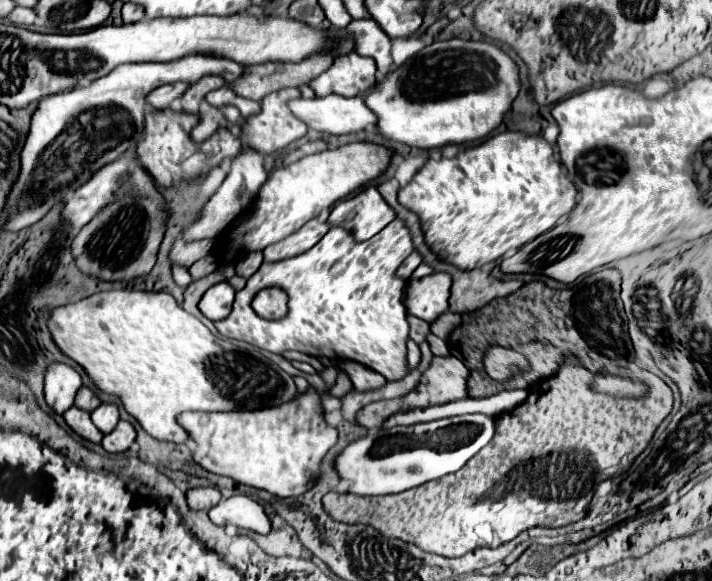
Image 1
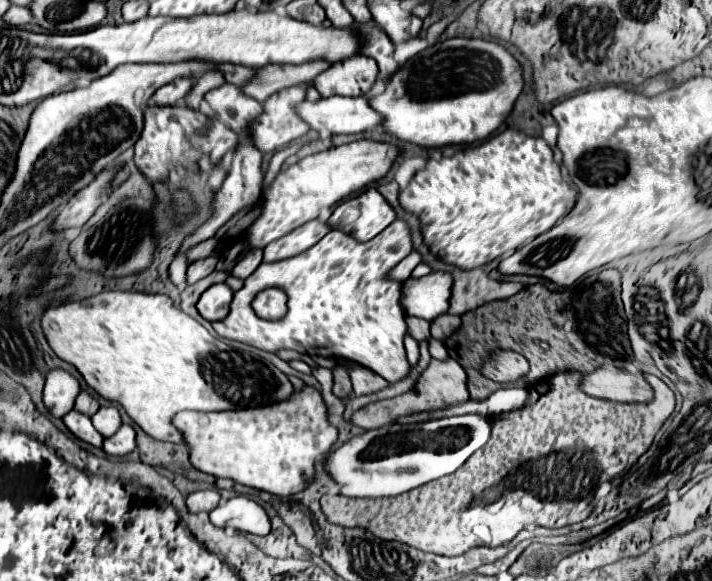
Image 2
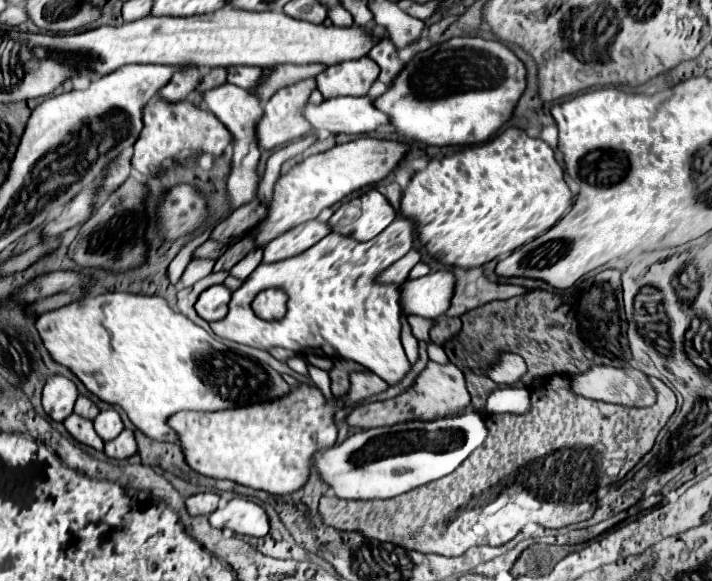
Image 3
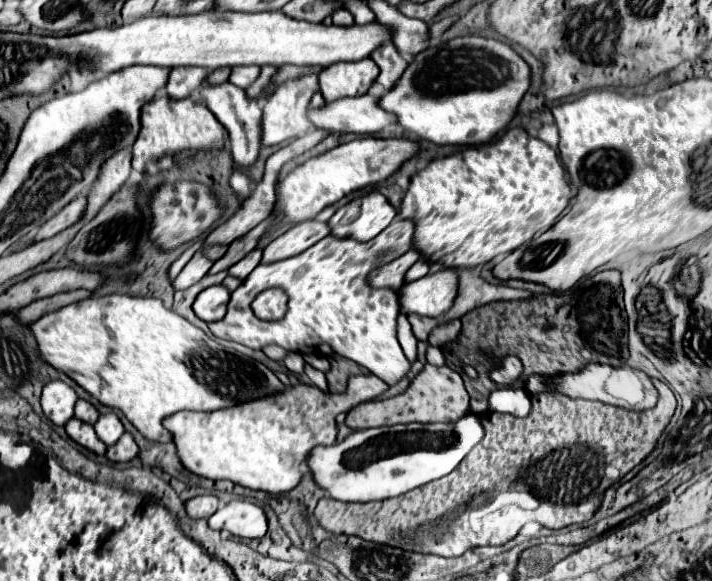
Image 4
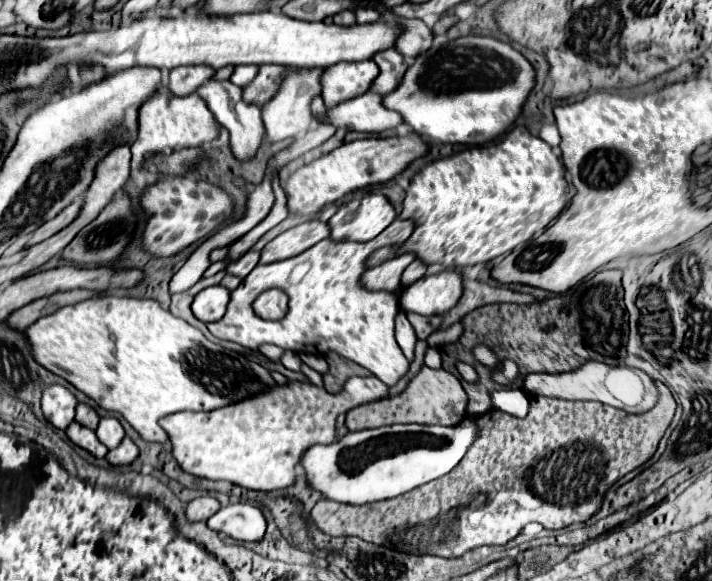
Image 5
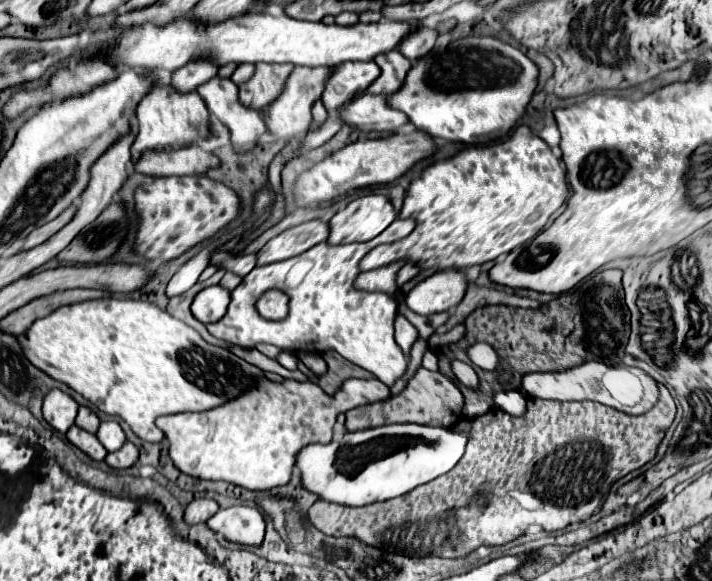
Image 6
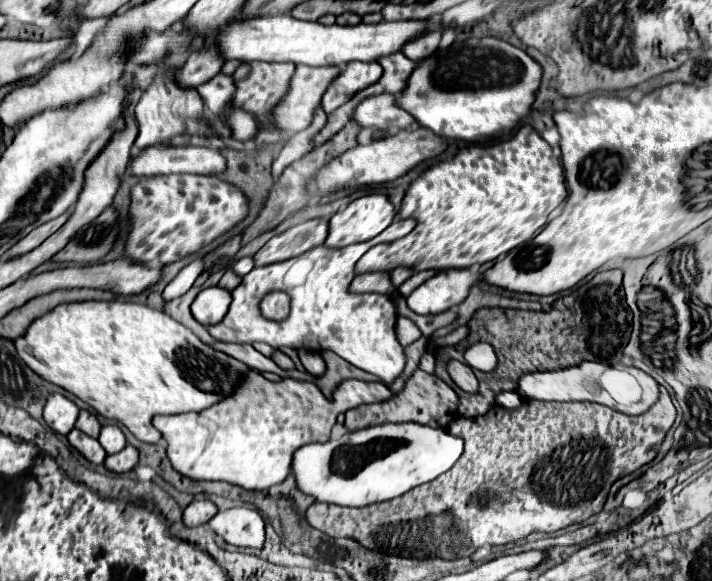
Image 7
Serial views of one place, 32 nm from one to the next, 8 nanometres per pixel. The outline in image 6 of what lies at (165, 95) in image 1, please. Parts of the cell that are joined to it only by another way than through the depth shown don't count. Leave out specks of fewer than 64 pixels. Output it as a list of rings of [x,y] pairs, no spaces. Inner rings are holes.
[[[204,58],[204,60],[190,60],[186,66],[178,68],[172,74],[172,86],[178,92],[192,92],[200,84],[208,82],[210,78],[214,78],[216,74],[218,74],[216,62],[212,62],[208,58]]]

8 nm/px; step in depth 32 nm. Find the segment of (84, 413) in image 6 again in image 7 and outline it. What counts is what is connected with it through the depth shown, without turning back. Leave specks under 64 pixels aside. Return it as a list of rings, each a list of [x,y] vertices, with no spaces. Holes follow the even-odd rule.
[[[86,410],[80,412],[80,416],[78,416],[78,420],[76,420],[76,428],[78,428],[80,432],[92,436],[92,438],[98,438],[98,434],[100,434],[100,422],[98,422],[98,418],[96,418],[94,414],[86,412]]]

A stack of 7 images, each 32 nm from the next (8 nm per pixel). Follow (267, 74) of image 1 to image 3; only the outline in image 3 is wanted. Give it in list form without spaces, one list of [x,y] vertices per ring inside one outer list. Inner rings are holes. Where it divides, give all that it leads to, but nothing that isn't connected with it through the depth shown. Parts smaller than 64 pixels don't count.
[[[282,64],[282,66],[276,66],[272,68],[272,74],[266,78],[264,84],[260,84],[254,94],[260,98],[260,100],[268,100],[278,88],[282,86],[288,86],[288,84],[294,84],[298,80],[304,80],[304,78],[312,78],[316,74],[320,74],[326,66],[324,64],[308,64],[308,66],[292,66],[292,64]]]

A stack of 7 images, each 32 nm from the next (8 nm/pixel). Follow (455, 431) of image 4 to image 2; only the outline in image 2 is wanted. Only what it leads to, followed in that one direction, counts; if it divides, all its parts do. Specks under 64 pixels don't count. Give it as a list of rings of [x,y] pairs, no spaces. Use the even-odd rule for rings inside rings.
[[[480,414],[438,418],[428,422],[392,424],[366,430],[328,452],[324,470],[340,486],[338,494],[348,498],[386,498],[398,496],[426,482],[456,472],[478,448],[488,442],[490,424]]]

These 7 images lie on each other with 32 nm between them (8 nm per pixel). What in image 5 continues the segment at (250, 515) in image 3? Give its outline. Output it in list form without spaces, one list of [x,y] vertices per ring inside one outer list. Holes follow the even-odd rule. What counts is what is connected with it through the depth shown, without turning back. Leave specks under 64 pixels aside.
[[[244,502],[220,508],[212,518],[208,518],[208,526],[238,542],[260,542],[266,532],[262,510]]]

